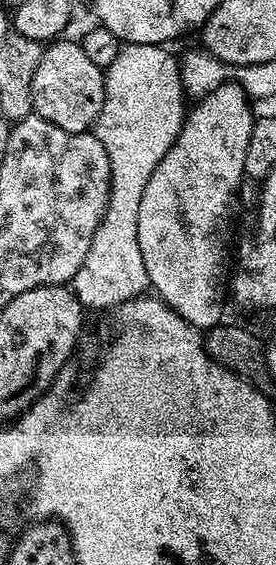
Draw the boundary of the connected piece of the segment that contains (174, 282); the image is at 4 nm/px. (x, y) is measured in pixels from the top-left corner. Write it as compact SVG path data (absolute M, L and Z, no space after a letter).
M232 80L205 94L195 105L185 113L184 126L170 152L162 156L146 184L146 192L142 192L142 204L138 204L138 248L142 248L151 289L160 301L197 330L207 332L222 322L220 285L226 282L224 265L228 262L228 237L232 234L232 205L237 205L240 183L246 178L243 165L254 113L248 93Z

